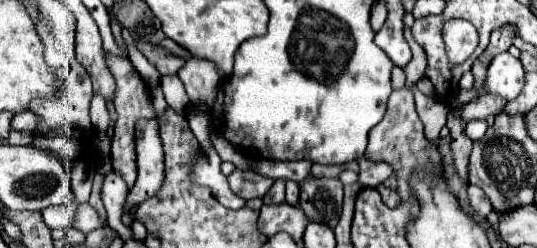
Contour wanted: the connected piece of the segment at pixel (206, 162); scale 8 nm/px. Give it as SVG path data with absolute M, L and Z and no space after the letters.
M202 149L198 161L196 161L196 167L194 167L194 173L192 173L192 179L198 183L198 185L208 185L214 193L214 197L228 209L240 209L246 205L246 199L238 197L230 185L228 185L228 179L220 173L220 157L218 153L212 149L212 151L206 151Z

